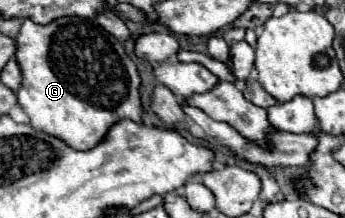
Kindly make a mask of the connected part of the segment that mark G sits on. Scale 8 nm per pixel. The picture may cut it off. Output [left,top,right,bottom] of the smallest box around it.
[16,16,142,150]

